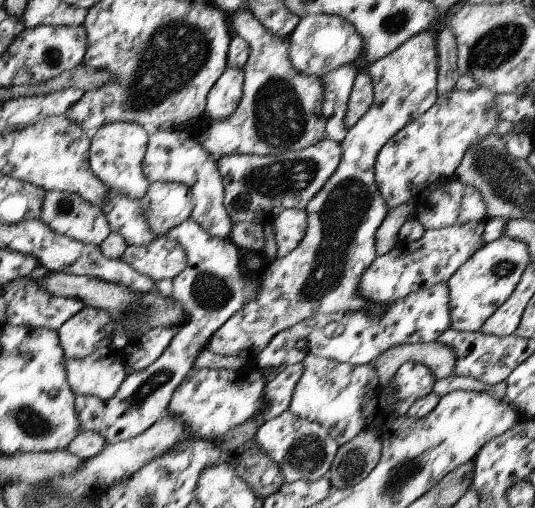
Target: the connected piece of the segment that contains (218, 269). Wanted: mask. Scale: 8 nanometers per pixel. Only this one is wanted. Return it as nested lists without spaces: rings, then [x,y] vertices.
[[[186,219],[181,225],[170,229],[165,236],[178,241],[184,247],[188,257],[187,267],[172,279],[172,297],[185,308],[186,321],[176,331],[163,355],[146,368],[129,373],[110,400],[103,401],[93,396],[76,396],[75,398],[74,406],[80,429],[83,432],[98,433],[103,437],[107,446],[141,435],[146,429],[149,429],[150,425],[165,415],[171,396],[194,367],[198,355],[207,347],[210,337],[231,315],[254,298],[260,286],[259,276],[249,273],[249,270],[244,267],[239,248],[230,239],[210,236],[193,219]]]

